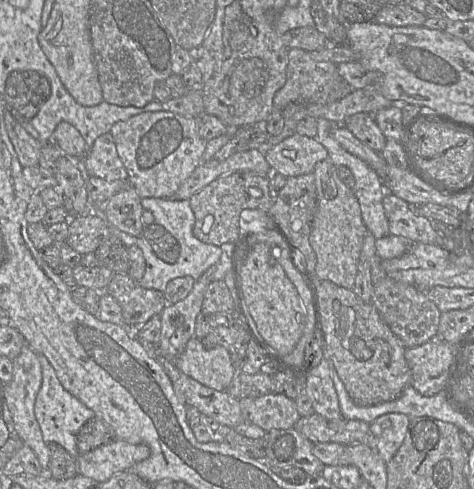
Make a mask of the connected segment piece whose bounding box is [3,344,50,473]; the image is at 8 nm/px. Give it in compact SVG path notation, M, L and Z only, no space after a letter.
M25 344L20 354L13 360L12 381L8 384L3 384L5 388L5 403L11 412L16 435L34 451L44 472L49 473L50 450L48 444L43 440L34 412L35 401L41 384L42 368L38 354L28 344Z

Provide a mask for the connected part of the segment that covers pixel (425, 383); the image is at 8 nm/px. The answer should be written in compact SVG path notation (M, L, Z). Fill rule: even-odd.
M437 336L413 348L406 348L405 359L411 370L411 386L423 396L443 391L455 345Z

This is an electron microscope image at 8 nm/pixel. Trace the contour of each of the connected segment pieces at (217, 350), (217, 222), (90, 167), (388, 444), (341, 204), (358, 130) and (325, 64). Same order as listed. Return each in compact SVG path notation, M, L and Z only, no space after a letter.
M193 336L173 363L187 376L217 391L226 391L237 370L229 352L222 346L207 349Z
M235 171L203 187L190 197L189 203L195 217L193 234L198 240L222 248L237 248L246 240L245 235L240 235L238 224L240 213L245 209L258 209L268 213L273 200L266 175L252 171Z
M100 135L83 157L83 166L91 177L106 181L127 181L127 171L118 156L113 136Z
M388 413L370 424L369 445L388 463L402 445L410 425L410 417Z
M326 158L314 166L316 202L309 243L316 254L315 276L345 289L353 289L358 259L365 238L359 203L351 189L339 178L337 166Z
M359 112L347 117L343 125L363 144L381 153L386 144L386 137L379 129L374 114Z
M292 48L288 50L286 82L273 98L274 109L284 109L289 103L326 104L344 98L353 87L339 74L337 65L328 61L316 61L308 51Z

